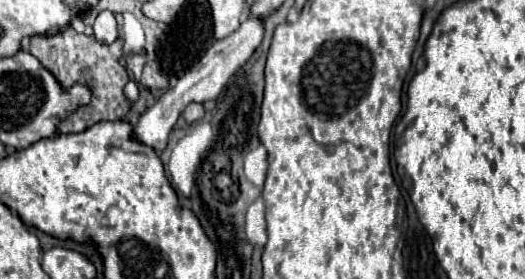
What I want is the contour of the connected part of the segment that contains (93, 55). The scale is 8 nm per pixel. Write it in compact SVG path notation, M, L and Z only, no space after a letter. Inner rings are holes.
M69 27L65 31L53 31L45 37L33 37L29 45L29 53L39 59L39 63L59 81L63 89L69 89L73 85L85 85L91 89L91 101L87 105L79 105L65 119L61 119L57 125L57 135L81 133L99 121L125 119L127 111L133 107L133 101L129 101L123 93L123 87L129 81L129 75L125 67L121 65L121 57L125 53L123 39L117 39L115 43L105 45L105 43L99 43L93 35L87 37Z

